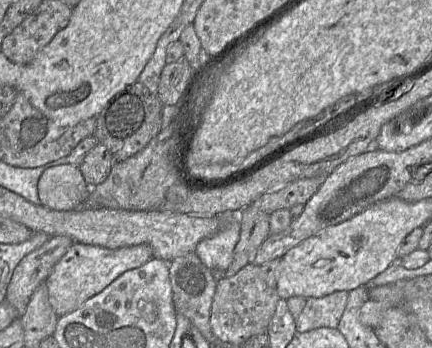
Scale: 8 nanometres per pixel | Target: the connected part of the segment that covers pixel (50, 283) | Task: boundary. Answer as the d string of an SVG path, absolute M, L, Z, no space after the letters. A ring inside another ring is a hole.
M74 242L44 281L48 290L49 303L58 317L68 314L101 292L122 273L140 267L152 257L152 248L146 244L109 249Z

